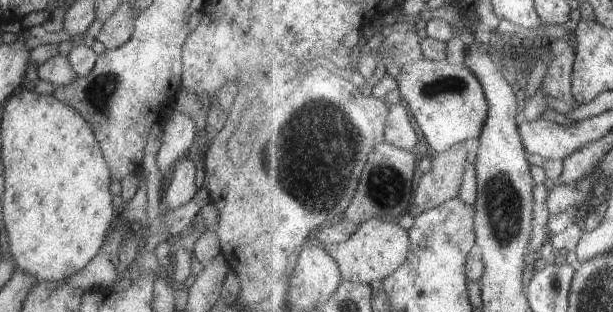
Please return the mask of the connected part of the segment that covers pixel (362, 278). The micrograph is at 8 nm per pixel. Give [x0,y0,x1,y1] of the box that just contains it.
[327,218,412,284]

